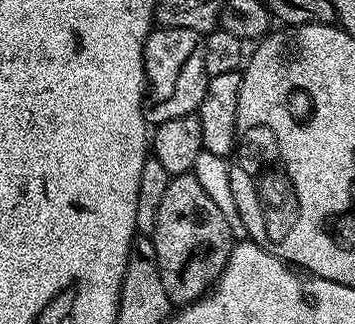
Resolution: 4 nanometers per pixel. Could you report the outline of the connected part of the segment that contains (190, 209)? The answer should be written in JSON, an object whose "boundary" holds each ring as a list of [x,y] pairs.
{"boundary":[[[192,172],[171,177],[164,197],[160,199],[160,212],[156,212],[152,237],[156,248],[156,264],[160,264],[160,280],[164,280],[164,292],[168,292],[174,304],[189,304],[203,297],[222,275],[236,245],[232,228],[228,228],[228,220],[224,220],[220,208],[216,208],[216,203],[208,197],[208,192],[204,192],[200,180],[196,180]]]}

